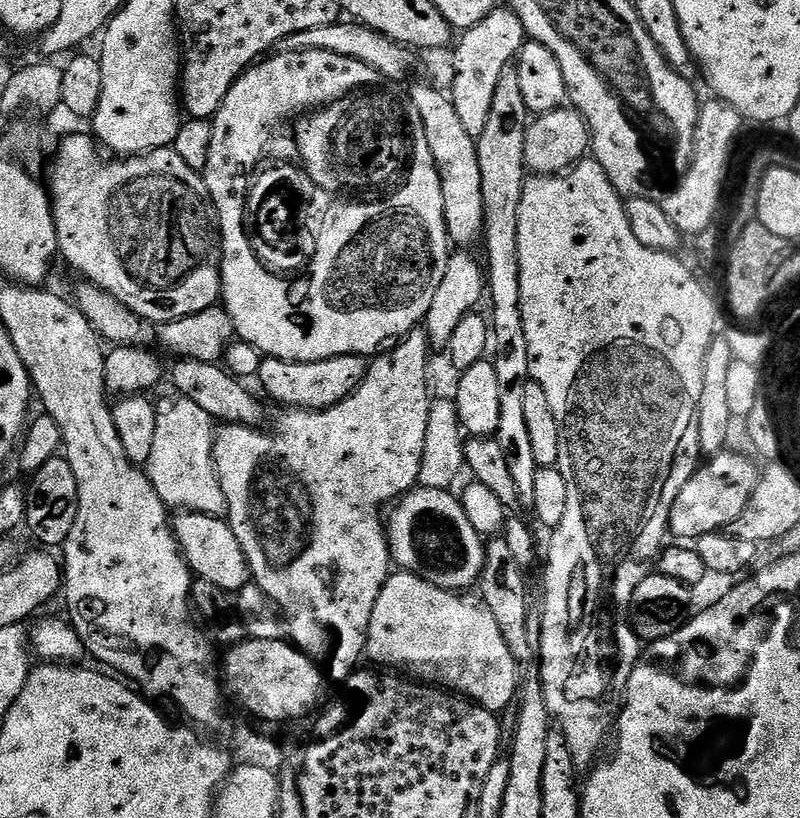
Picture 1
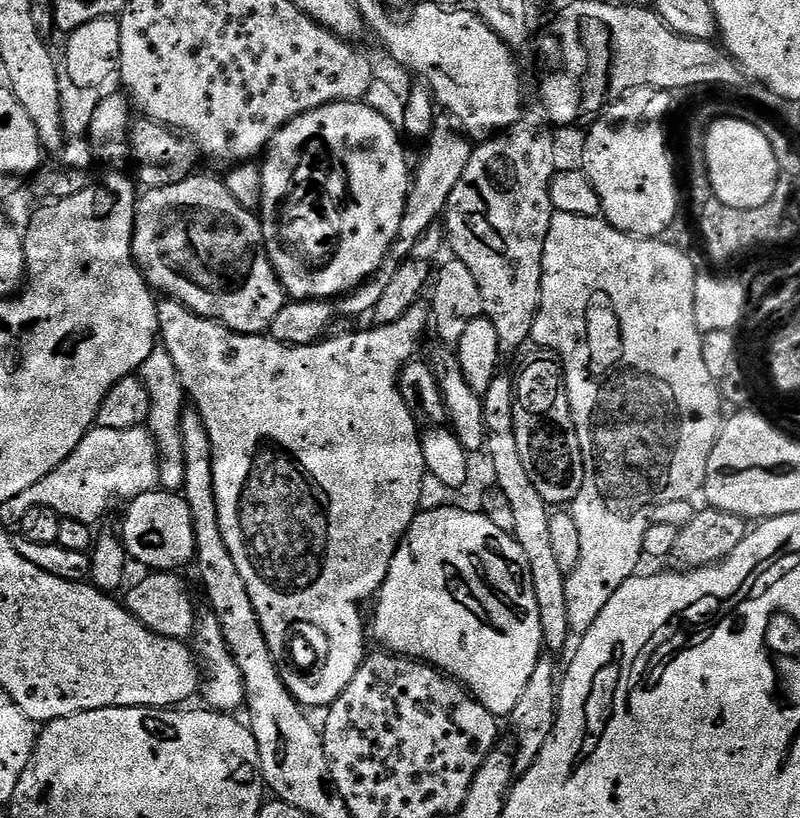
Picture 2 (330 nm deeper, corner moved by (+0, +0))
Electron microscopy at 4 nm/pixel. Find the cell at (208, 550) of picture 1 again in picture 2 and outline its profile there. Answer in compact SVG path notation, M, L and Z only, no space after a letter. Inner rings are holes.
M157 490L138 494L133 500L127 501L124 512L124 532L122 539L124 548L129 557L140 564L145 564L145 569L170 572L180 570L183 564L191 565L196 559L196 542L194 536L194 518L190 518L190 506L184 501L183 495L167 490Z

